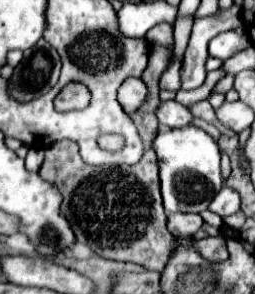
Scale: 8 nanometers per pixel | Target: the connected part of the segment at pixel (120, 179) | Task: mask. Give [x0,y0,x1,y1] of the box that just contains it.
[39,45,175,271]

